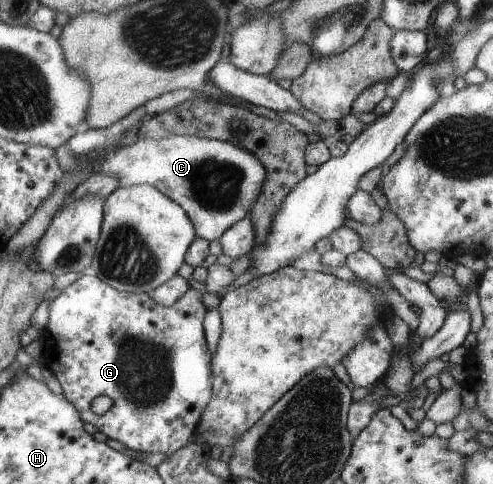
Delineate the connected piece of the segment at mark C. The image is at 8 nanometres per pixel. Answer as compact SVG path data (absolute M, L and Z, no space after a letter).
M169 135L157 140L138 140L98 156L91 165L92 173L101 173L116 178L120 186L148 184L174 200L189 217L195 227L195 235L207 242L222 235L233 223L249 212L259 196L264 176L264 166L249 151L234 144L210 138Z

